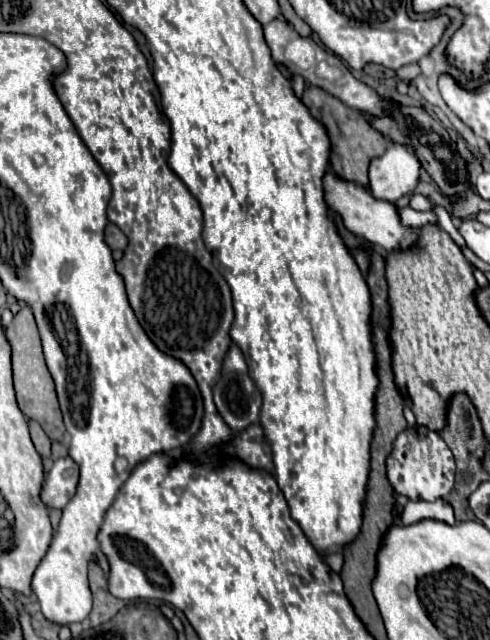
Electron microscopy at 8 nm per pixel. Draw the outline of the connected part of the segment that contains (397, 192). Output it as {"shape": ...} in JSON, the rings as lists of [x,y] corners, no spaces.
{"shape":[[[401,143],[391,147],[369,167],[369,191],[383,201],[399,201],[405,195],[413,195],[419,183],[421,163],[413,149]]]}

